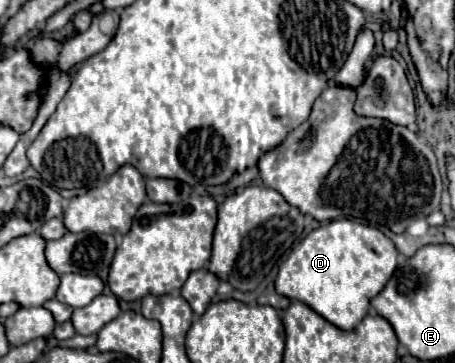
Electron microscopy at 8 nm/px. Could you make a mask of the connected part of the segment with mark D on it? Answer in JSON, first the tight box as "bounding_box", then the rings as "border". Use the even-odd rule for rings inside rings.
{"bounding_box":[275,218,398,330],"border":[[[347,218],[321,223],[307,234],[280,263],[275,279],[277,294],[311,306],[341,330],[353,330],[369,312],[369,302],[398,268],[395,244],[377,228]]]}

